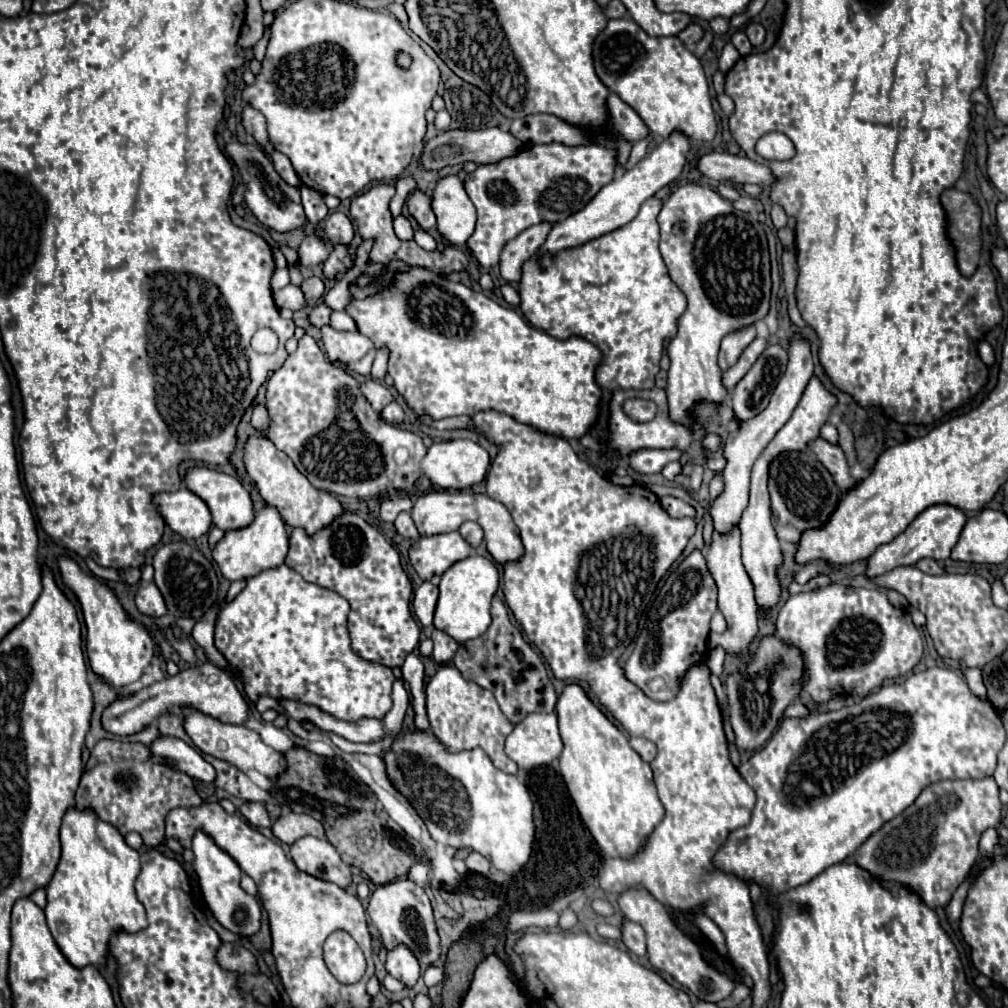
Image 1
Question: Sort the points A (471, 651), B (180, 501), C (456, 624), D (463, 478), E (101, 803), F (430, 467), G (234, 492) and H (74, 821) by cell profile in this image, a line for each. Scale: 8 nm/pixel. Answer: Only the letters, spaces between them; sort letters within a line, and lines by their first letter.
A
B
C
D F
E
G
H

